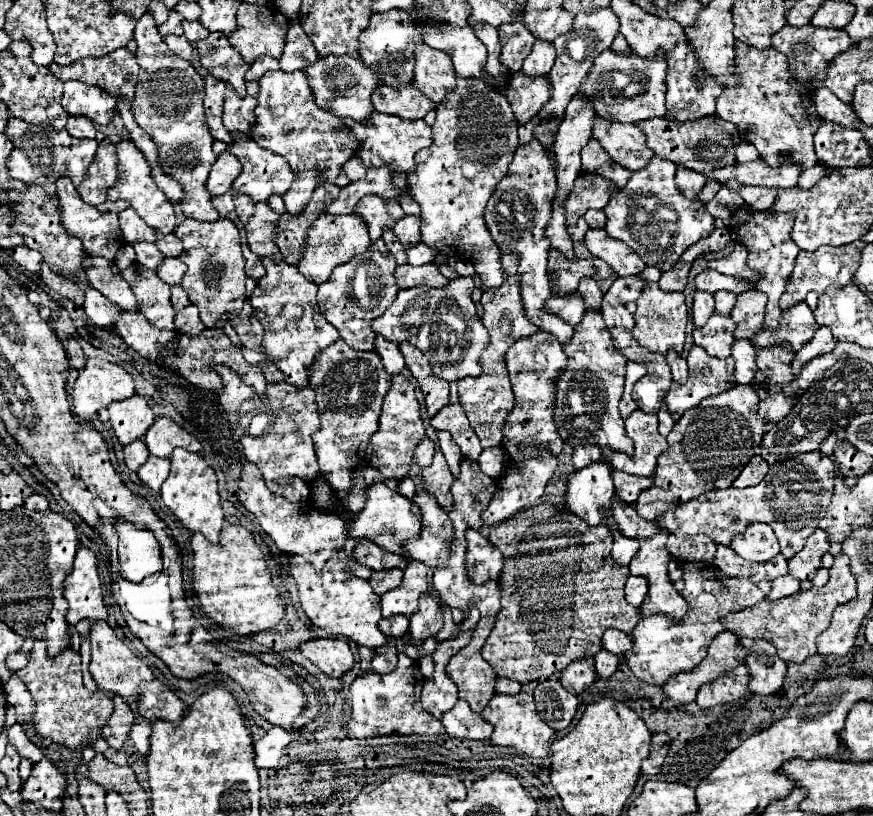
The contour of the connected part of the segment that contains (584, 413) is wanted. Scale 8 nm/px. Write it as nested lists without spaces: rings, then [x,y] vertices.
[[[585,313],[583,321],[575,327],[573,341],[569,345],[565,345],[563,349],[567,355],[567,367],[565,367],[565,373],[561,373],[557,377],[557,397],[555,397],[555,409],[553,409],[553,419],[555,419],[555,427],[559,431],[559,437],[563,439],[563,443],[569,443],[571,447],[589,443],[589,445],[597,445],[601,451],[609,449],[609,451],[621,451],[621,453],[633,455],[633,443],[625,435],[623,419],[617,409],[621,393],[623,393],[627,359],[621,351],[617,351],[613,347],[613,339],[611,339],[611,333],[609,333],[603,317],[599,313]]]

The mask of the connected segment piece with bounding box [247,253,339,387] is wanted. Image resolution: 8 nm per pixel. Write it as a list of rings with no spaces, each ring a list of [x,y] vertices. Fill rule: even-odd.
[[[275,253],[263,257],[263,267],[267,269],[267,275],[257,281],[253,295],[247,299],[265,331],[263,349],[271,363],[283,371],[283,379],[289,385],[309,385],[307,365],[313,361],[313,353],[333,345],[339,339],[339,333],[333,325],[329,325],[329,321],[325,321],[325,317],[321,317],[321,311],[317,309],[317,285],[307,281],[295,265],[287,265],[285,259]]]

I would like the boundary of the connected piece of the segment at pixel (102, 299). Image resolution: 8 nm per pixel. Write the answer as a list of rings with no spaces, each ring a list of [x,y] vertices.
[[[83,287],[83,291],[85,291],[85,303],[83,303],[85,315],[93,323],[97,323],[99,327],[111,329],[113,327],[113,313],[117,313],[119,307],[115,307],[105,295],[95,291],[93,287]]]

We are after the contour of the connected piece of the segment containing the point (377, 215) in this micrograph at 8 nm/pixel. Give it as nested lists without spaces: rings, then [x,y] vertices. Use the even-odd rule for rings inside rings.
[[[369,195],[369,197],[363,197],[355,207],[355,213],[367,223],[371,241],[377,241],[385,227],[393,229],[393,225],[405,215],[403,209],[399,207],[399,203],[397,203],[397,215],[391,215],[391,211],[387,211],[387,205],[389,205],[387,199]]]

